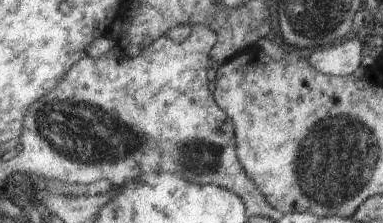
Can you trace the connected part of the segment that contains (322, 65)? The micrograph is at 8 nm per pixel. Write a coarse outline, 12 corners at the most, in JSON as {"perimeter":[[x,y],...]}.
{"perimeter":[[353,36],[317,48],[308,60],[319,72],[349,76],[363,47]]}

